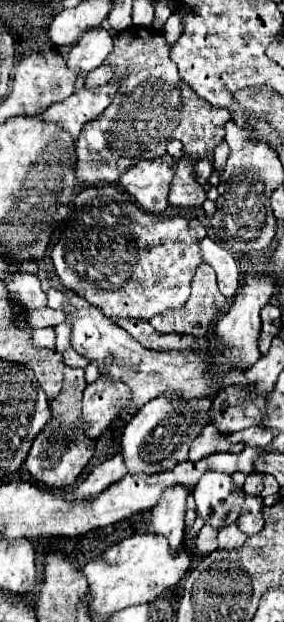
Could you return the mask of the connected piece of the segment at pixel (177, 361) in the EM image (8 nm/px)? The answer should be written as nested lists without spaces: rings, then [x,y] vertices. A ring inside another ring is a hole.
[[[46,264],[40,266],[38,270],[38,278],[42,284],[42,290],[48,292],[50,288],[56,290],[64,290],[64,294],[68,294],[68,302],[72,302],[72,306],[76,308],[76,316],[66,316],[66,322],[72,324],[72,348],[78,354],[84,354],[88,360],[98,360],[100,370],[104,368],[104,358],[108,354],[114,356],[114,364],[110,366],[108,374],[114,380],[122,380],[132,388],[134,398],[124,406],[124,410],[128,412],[136,412],[140,406],[144,406],[148,400],[172,392],[178,396],[188,398],[202,398],[202,396],[212,396],[218,394],[224,386],[244,386],[244,370],[232,370],[232,374],[228,374],[228,378],[224,378],[224,382],[212,382],[208,378],[208,366],[202,358],[202,352],[154,352],[148,350],[144,346],[140,346],[134,338],[130,338],[120,326],[116,326],[110,318],[106,318],[102,314],[102,310],[96,310],[92,304],[84,302],[84,298],[72,294],[72,290],[68,290],[58,274],[48,268]]]

